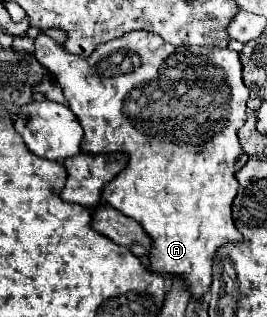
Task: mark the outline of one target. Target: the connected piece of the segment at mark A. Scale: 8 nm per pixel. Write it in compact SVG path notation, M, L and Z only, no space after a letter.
M132 30L126 32L122 38L114 38L106 44L98 44L96 50L90 56L78 56L78 54L70 54L68 50L64 50L60 44L56 44L52 38L48 38L46 34L40 34L36 38L36 52L34 52L36 60L54 76L54 80L60 84L64 98L68 102L68 108L72 110L72 114L80 120L82 128L84 128L84 142L82 142L82 154L112 154L112 152L126 152L128 154L128 164L126 168L102 188L102 200L108 202L112 208L120 210L124 216L134 218L144 232L150 236L152 240L152 248L148 252L148 270L156 272L156 274L166 274L168 278L182 278L186 282L186 290L190 292L190 296L194 300L202 300L204 294L208 292L210 284L212 284L212 260L214 254L228 242L242 242L242 234L236 230L234 222L232 222L232 200L238 194L238 180L234 176L236 172L236 160L240 156L240 142L238 142L238 128L246 122L246 100L248 100L248 88L242 82L242 64L238 58L238 52L230 50L230 48L206 48L206 46L172 46L168 42L164 42L162 38L158 38L156 34L148 32L148 30Z

